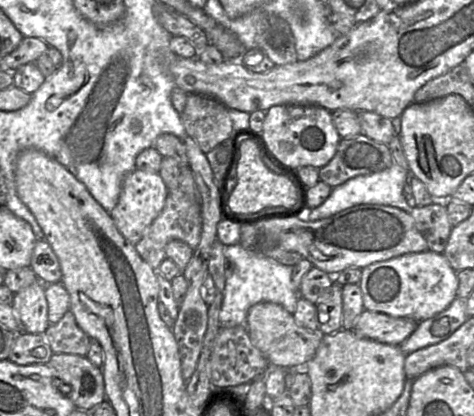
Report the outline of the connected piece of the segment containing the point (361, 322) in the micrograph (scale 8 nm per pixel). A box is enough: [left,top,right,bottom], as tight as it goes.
[353,309,418,346]

